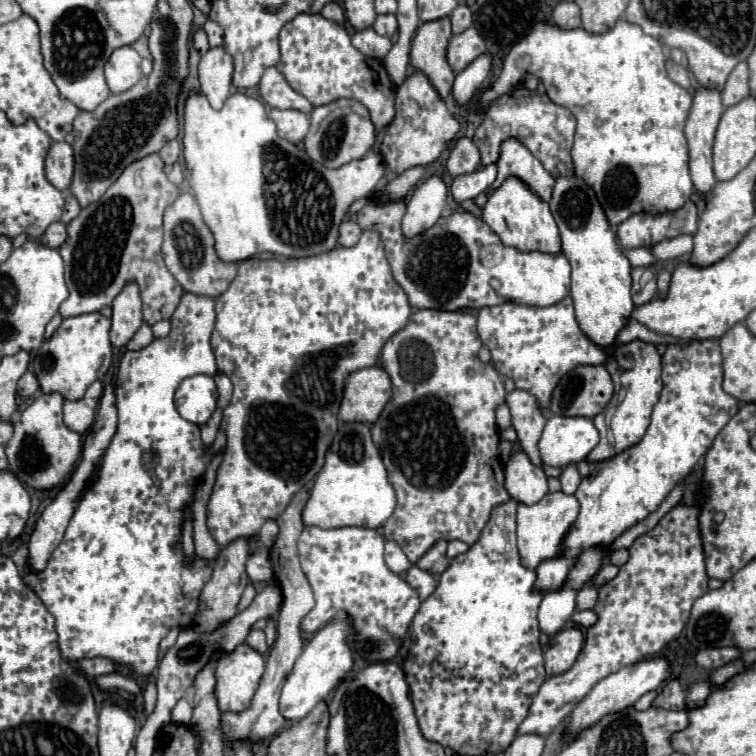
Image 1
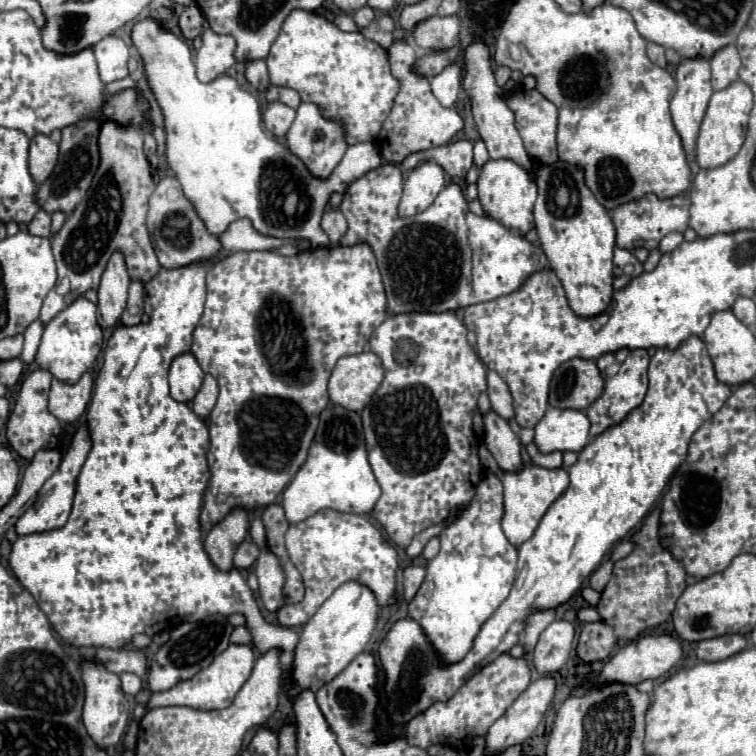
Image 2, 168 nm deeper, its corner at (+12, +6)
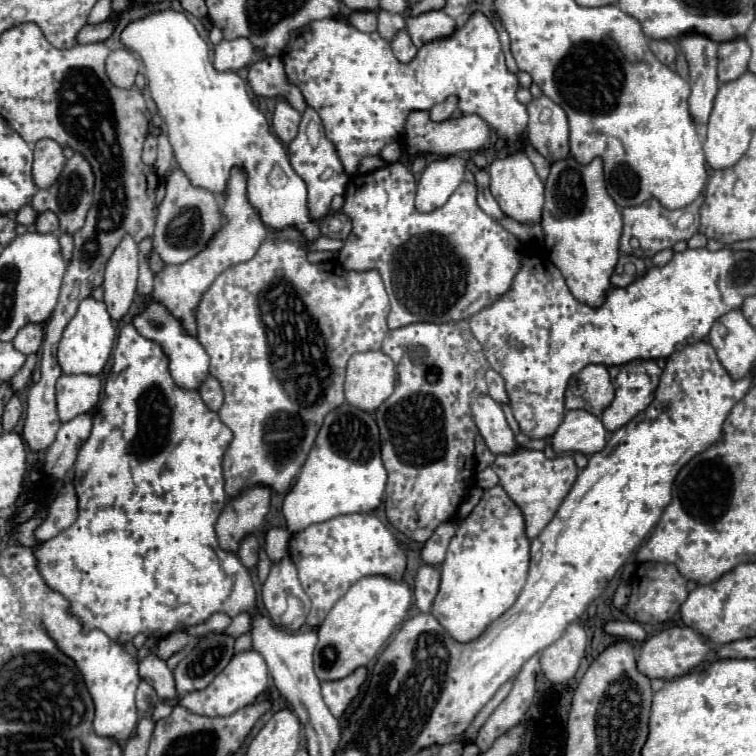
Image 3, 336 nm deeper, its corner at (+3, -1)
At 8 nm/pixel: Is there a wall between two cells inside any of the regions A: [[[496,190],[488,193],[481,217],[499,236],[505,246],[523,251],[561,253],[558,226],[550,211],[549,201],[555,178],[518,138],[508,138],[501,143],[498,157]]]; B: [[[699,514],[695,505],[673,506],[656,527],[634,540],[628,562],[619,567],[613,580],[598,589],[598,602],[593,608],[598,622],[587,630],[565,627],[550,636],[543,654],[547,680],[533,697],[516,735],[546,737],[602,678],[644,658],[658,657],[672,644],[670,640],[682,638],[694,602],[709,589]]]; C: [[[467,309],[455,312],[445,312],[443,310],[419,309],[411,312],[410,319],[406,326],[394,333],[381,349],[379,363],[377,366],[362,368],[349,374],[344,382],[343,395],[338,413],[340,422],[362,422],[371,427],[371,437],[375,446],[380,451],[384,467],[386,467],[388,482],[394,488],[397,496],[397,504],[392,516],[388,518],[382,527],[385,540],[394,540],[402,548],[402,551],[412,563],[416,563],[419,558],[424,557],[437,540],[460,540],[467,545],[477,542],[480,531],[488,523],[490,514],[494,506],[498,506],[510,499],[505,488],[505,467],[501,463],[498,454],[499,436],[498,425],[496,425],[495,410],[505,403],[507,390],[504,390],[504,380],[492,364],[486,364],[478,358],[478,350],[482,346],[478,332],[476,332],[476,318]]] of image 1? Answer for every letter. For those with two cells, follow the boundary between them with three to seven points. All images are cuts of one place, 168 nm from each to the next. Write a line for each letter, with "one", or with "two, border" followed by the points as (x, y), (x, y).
A: two, border (496, 185), (509, 174), (514, 174), (525, 181), (543, 199), (548, 201)
B: two, border (584, 630), (582, 647), (571, 667), (562, 673), (547, 677)
C: two, border (378, 363), (389, 376), (391, 395), (381, 409), (379, 416), (370, 426)

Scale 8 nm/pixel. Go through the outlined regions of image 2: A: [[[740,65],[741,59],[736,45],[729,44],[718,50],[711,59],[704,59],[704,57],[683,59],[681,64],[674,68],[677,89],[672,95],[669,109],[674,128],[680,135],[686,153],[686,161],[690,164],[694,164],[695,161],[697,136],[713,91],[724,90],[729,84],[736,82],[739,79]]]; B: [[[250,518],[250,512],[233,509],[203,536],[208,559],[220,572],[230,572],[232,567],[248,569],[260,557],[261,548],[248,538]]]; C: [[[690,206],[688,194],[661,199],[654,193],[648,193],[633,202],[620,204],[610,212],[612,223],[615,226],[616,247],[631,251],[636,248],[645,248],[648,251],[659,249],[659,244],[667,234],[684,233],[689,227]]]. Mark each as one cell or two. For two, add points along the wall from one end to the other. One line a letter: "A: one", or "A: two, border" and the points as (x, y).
A: two, border (709, 59), (710, 85), (713, 90)
B: two, border (247, 538), (233, 553), (232, 562), (234, 566)
C: one

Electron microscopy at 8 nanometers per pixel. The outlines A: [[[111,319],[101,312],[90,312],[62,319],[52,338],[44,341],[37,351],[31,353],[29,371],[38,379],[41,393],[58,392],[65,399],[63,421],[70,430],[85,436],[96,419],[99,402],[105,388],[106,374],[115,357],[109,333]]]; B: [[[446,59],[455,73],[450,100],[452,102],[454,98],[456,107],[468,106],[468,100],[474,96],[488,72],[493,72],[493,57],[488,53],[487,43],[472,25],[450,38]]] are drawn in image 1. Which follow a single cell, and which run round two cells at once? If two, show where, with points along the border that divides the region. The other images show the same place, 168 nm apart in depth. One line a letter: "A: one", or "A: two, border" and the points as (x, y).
A: two, border (103, 381), (95, 380), (81, 397), (65, 400)
B: two, border (487, 52), (478, 55), (455, 73)

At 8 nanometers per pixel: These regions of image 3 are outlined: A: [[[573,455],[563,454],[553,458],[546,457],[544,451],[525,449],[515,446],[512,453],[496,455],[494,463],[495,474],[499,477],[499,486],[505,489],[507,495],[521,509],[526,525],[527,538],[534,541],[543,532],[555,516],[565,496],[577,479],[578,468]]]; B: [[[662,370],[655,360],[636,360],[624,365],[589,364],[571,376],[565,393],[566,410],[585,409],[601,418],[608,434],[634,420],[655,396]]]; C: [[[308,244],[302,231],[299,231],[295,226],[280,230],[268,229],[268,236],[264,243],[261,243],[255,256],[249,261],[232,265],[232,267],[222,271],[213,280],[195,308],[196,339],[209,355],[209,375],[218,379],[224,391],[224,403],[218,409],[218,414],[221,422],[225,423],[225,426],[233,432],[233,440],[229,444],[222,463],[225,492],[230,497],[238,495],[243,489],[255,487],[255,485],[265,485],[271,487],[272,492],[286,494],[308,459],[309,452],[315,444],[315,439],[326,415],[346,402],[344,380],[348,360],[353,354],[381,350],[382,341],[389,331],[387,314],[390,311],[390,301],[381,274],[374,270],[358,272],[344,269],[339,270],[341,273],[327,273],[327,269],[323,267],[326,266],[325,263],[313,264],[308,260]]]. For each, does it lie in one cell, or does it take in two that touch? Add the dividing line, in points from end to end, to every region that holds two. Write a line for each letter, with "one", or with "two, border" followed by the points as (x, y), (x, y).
A: one
B: two, border (608, 368), (607, 372), (614, 386), (614, 394), (600, 416)
C: one

